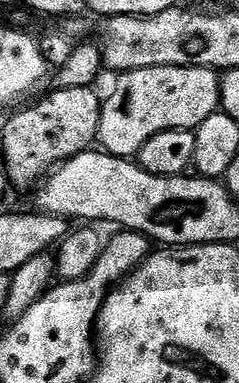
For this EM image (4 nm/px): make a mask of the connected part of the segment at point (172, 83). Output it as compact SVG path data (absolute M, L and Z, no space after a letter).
M156 66L139 68L116 79L113 91L101 104L97 142L106 154L132 159L140 155L143 144L164 130L191 130L218 113L221 83L218 71L198 66Z

